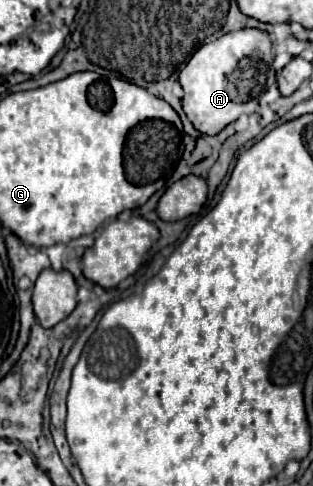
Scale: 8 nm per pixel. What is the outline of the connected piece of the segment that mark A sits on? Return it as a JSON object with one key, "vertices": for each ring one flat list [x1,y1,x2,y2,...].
{"vertices":[[241,29,203,45,179,73,179,83,185,91,183,111,199,133,217,135,239,115,251,115,259,107,259,93,267,81,267,71,273,63,271,41,265,31]]}

